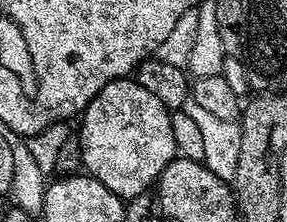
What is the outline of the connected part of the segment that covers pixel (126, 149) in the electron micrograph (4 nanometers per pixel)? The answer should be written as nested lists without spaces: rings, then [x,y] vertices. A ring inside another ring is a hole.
[[[131,82],[105,85],[105,89],[94,95],[90,105],[81,112],[83,128],[77,131],[79,151],[83,154],[82,170],[124,201],[144,194],[163,171],[159,167],[159,159],[151,159],[151,151],[147,151],[147,143],[143,143],[143,131],[147,131],[147,127],[143,127],[143,123],[135,123],[135,115],[139,115],[139,111],[143,111],[143,103],[147,103],[147,95],[143,95],[147,87],[142,82]],[[107,99],[131,99],[131,103],[127,103],[127,107],[131,107],[131,119],[123,119],[123,123],[107,119]]]

